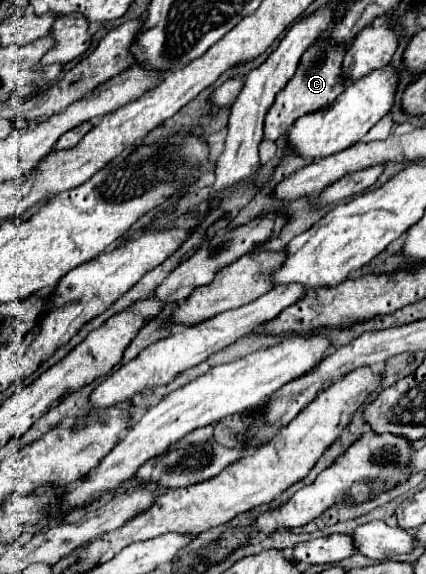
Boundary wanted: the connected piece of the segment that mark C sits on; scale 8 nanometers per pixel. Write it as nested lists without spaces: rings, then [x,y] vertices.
[[[331,27],[327,31],[321,33],[321,41],[317,39],[301,57],[299,67],[293,75],[293,79],[289,79],[289,83],[283,87],[283,91],[275,97],[275,103],[271,105],[267,117],[265,117],[265,137],[267,139],[279,139],[281,135],[285,135],[291,125],[295,123],[295,119],[307,115],[307,113],[315,113],[327,105],[331,105],[333,99],[337,99],[337,95],[345,89],[345,75],[343,75],[343,55],[347,51],[347,45],[341,45],[337,41],[331,41]]]

